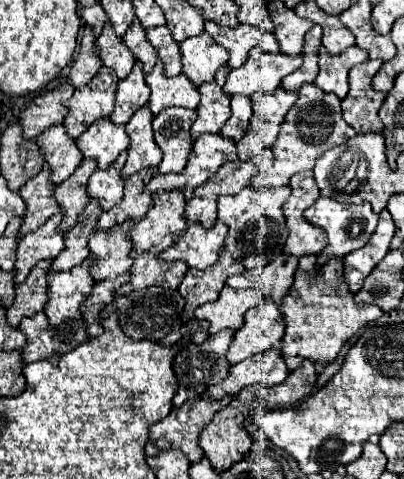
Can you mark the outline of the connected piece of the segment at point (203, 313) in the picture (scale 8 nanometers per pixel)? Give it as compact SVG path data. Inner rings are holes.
M229 285L223 287L221 295L213 303L205 303L195 311L197 319L207 319L211 323L209 333L217 333L221 329L237 331L243 321L245 313L261 303L261 293L257 289L231 289Z

